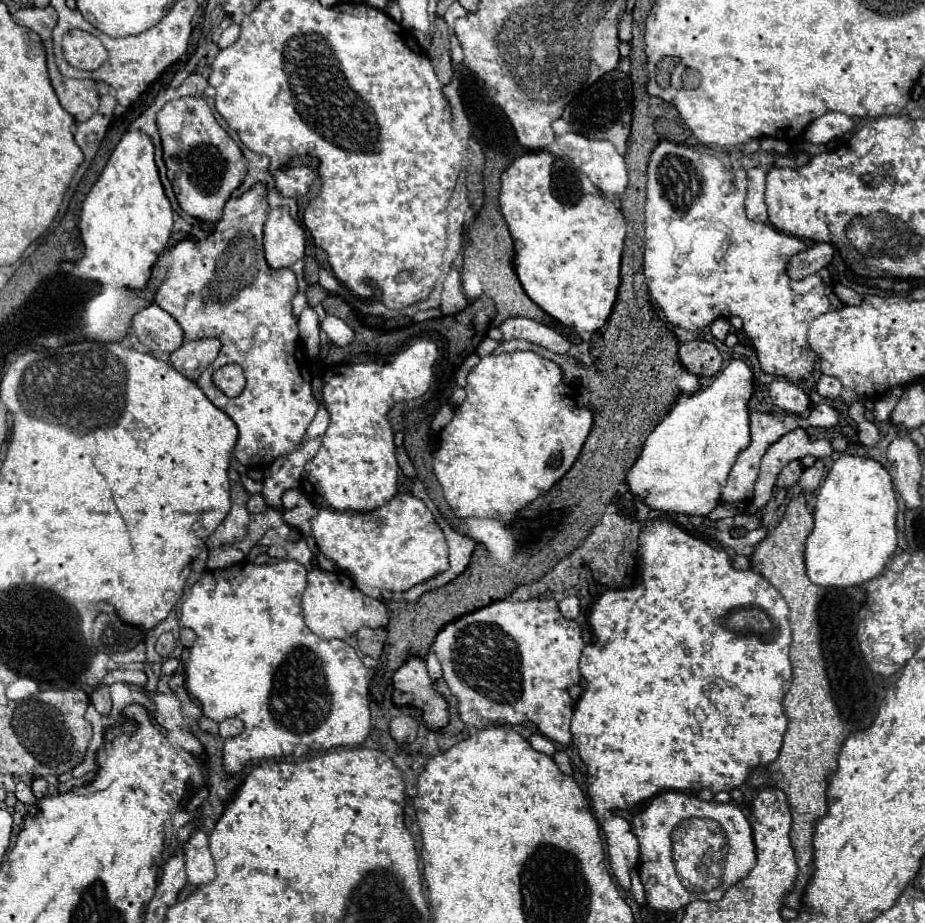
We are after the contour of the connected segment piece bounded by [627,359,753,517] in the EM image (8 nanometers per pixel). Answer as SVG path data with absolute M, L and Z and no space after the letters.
M731 361L707 389L697 391L695 395L681 397L673 409L661 419L661 423L649 433L643 451L635 465L627 473L629 493L639 497L647 507L665 513L683 513L683 515L709 515L719 505L721 485L725 485L727 475L735 463L739 451L749 445L749 407L747 401L753 393L753 373L745 361Z

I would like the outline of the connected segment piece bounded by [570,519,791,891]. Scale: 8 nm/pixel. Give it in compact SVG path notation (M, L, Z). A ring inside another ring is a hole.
M660 519L649 521L641 529L638 543L639 559L643 563L643 581L628 589L607 589L599 597L599 601L593 605L591 615L588 616L589 626L595 640L594 644L589 645L591 652L582 652L580 657L579 669L581 677L587 681L587 689L576 701L570 727L573 743L579 751L579 757L587 765L588 797L591 799L591 807L595 817L597 817L597 821L599 821L605 837L607 837L605 841L607 841L607 855L611 871L625 891L631 889L629 877L631 869L637 866L639 861L639 843L637 843L637 837L631 833L631 825L619 813L613 813L609 809L615 811L629 809L641 801L650 800L661 791L711 789L713 793L719 793L719 791L731 791L731 787L739 787L747 779L747 775L753 767L767 765L779 757L779 751L783 745L783 735L787 731L787 715L783 711L783 697L791 687L791 663L789 663L791 629L789 629L789 621L787 621L789 619L789 607L787 607L785 599L781 597L781 593L771 583L767 583L753 569L745 569L745 571L731 569L729 555L725 551L709 547L701 539L697 539L696 536L691 535L678 525L669 523L669 521L661 521ZM741 607L763 609L769 615L769 619L773 621L775 635L779 635L779 637L773 635L769 641L763 641L757 635L735 635L733 631L729 631L727 627L723 626L723 619L731 611L741 609Z

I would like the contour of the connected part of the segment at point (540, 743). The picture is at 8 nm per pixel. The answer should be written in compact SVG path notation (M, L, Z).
M531 735L529 737L529 745L539 751L539 753L545 753L545 755L553 755L555 753L555 745L551 739L543 737L543 735Z

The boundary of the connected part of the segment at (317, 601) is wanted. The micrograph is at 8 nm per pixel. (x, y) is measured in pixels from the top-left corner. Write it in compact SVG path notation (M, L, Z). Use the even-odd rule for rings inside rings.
M311 569L307 573L307 589L303 593L303 615L305 625L321 639L345 639L355 635L361 627L379 629L387 625L385 617L385 605L377 599L371 599L363 595L349 575L341 571L323 571L323 569Z

